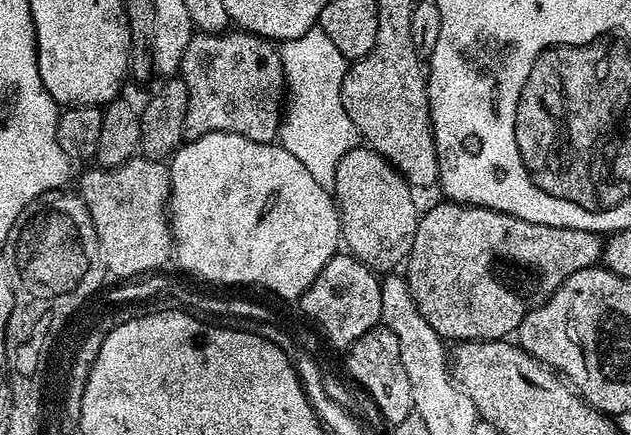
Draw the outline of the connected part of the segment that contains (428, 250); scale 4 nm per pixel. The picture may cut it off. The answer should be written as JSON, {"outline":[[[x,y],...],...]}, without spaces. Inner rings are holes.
{"outline":[[[450,201],[442,202],[436,207],[429,208],[427,212],[424,210],[418,216],[419,224],[416,227],[416,237],[413,239],[411,252],[405,260],[405,268],[407,267],[405,278],[417,309],[421,309],[421,317],[425,317],[425,321],[429,321],[429,325],[433,325],[435,332],[445,341],[482,341],[484,339],[507,339],[514,336],[519,330],[521,321],[532,309],[551,299],[556,289],[569,277],[573,277],[573,273],[586,267],[596,266],[603,254],[604,240],[593,231],[582,231],[572,227],[550,227],[519,219],[515,215],[506,215],[504,211],[494,211],[488,207],[473,207],[466,203],[452,203]]]}

